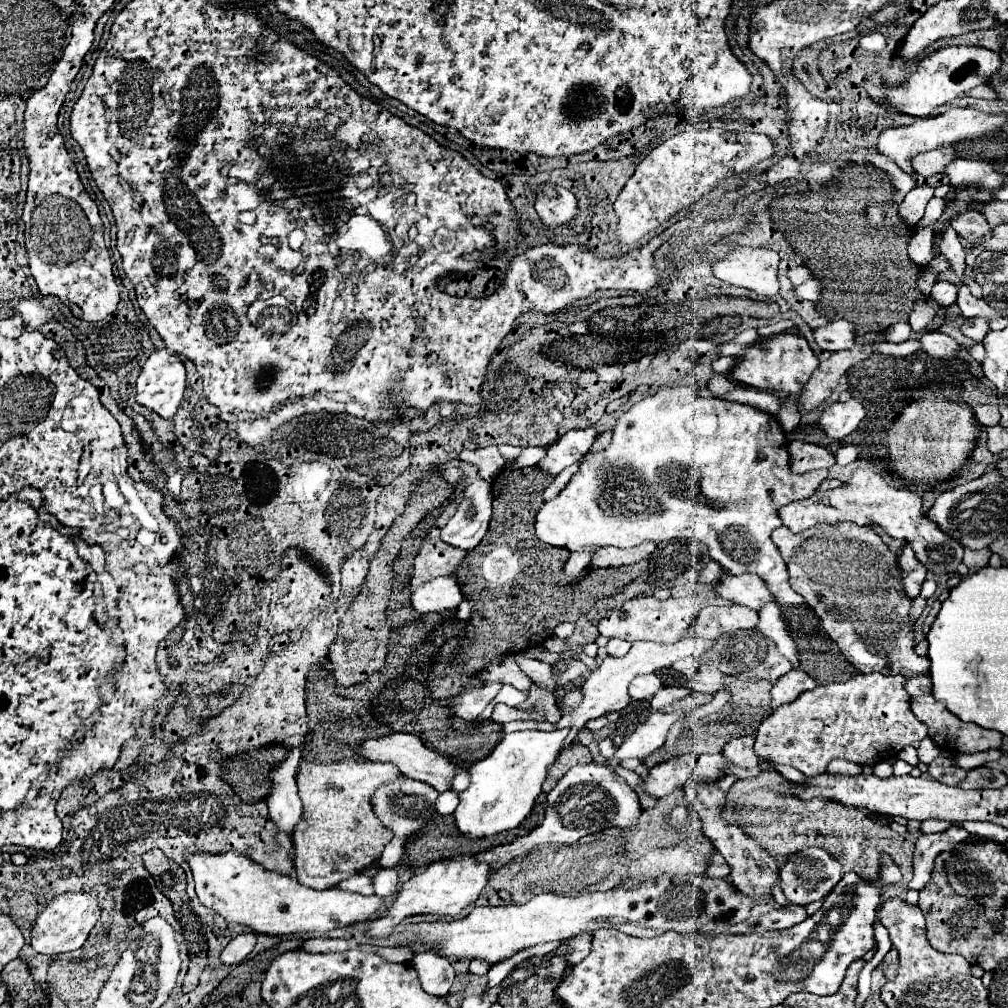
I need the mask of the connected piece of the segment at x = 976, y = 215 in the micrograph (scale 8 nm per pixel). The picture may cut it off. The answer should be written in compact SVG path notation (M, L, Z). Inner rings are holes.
M963 211L957 217L953 217L949 223L965 243L973 243L973 245L991 231L987 219L979 211Z

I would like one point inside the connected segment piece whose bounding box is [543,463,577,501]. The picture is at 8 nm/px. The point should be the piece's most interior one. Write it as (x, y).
(562, 479)

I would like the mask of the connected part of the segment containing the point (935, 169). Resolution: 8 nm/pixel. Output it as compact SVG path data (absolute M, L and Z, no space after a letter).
M935 147L935 151L915 155L915 159L911 159L911 165L919 175L931 177L935 173L941 173L943 167L947 163L951 163L955 157L957 155L955 155L955 151L951 147Z

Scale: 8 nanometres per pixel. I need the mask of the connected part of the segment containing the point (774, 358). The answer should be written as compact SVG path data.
M779 333L769 339L759 339L753 343L733 365L729 377L735 383L755 387L761 391L775 391L775 393L799 393L803 385L809 381L811 373L819 367L819 359L807 345L807 341L797 333Z

